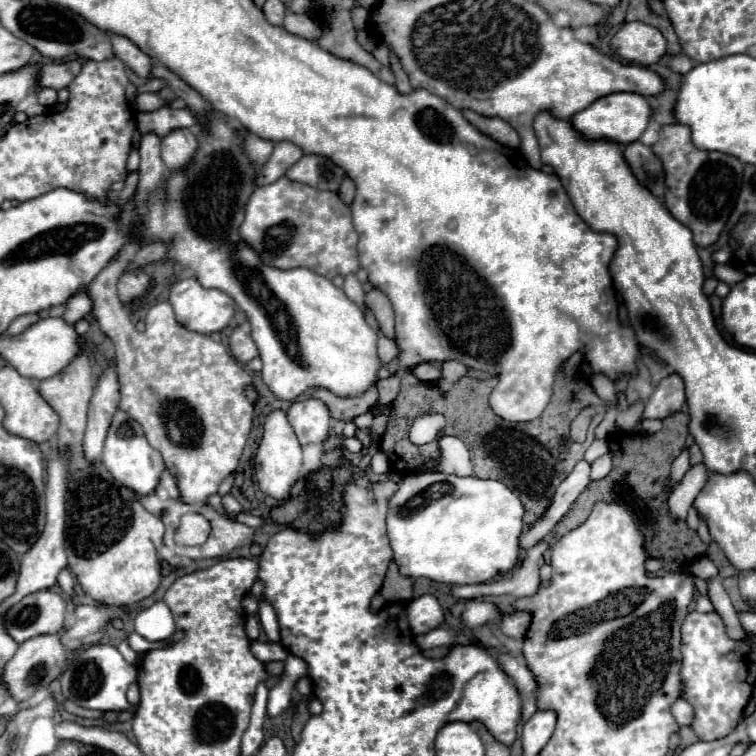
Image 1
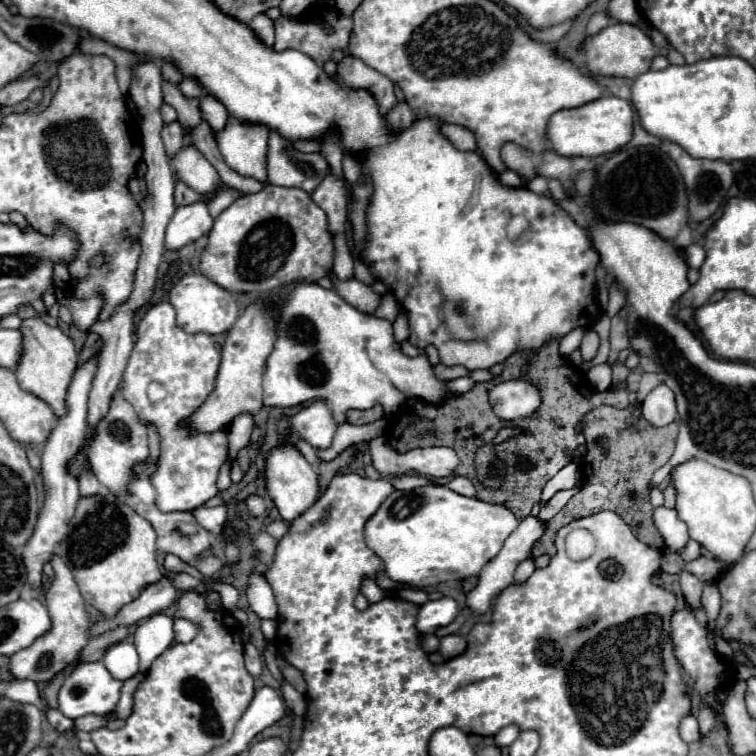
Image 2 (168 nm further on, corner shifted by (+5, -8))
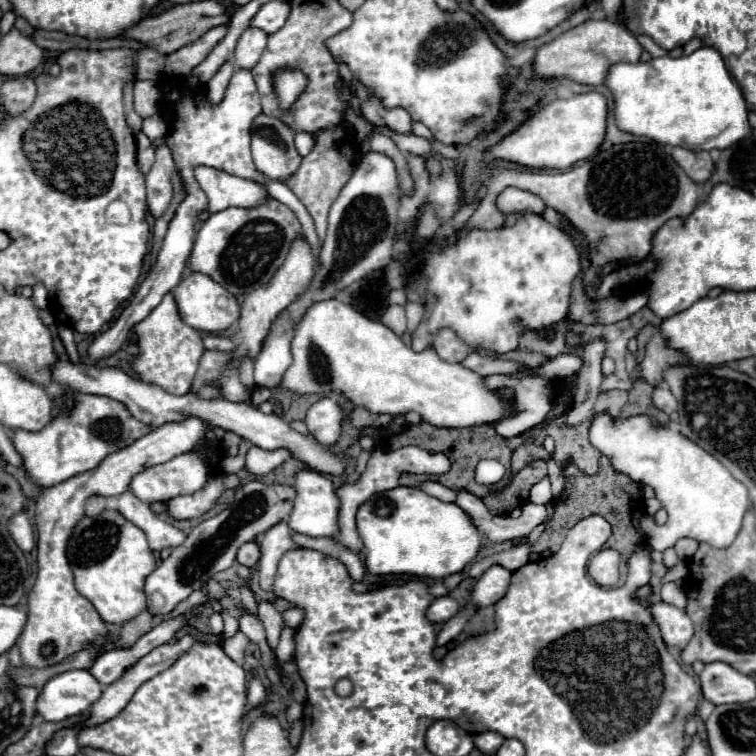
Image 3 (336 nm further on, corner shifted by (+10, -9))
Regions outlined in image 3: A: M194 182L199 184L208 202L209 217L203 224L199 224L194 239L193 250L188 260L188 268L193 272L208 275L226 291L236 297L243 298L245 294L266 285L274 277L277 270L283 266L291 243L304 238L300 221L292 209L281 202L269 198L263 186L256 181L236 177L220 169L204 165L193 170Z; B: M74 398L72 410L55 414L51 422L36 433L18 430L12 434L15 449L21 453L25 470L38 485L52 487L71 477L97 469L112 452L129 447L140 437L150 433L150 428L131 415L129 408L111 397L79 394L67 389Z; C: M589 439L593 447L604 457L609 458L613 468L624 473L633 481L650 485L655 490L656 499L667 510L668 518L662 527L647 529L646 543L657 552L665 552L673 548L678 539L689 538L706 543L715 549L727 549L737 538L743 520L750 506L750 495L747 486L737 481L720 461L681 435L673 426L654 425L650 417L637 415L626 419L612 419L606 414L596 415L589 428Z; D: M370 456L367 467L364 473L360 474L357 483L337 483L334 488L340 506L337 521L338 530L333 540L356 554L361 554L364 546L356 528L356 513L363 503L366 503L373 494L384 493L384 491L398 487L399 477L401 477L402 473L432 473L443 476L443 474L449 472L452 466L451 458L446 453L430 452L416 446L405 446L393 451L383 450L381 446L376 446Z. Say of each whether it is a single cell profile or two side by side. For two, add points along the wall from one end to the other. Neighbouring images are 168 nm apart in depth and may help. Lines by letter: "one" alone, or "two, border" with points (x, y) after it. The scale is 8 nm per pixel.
A: two, border (269, 198), (255, 206), (228, 206), (210, 214)
B: one
C: one
D: one

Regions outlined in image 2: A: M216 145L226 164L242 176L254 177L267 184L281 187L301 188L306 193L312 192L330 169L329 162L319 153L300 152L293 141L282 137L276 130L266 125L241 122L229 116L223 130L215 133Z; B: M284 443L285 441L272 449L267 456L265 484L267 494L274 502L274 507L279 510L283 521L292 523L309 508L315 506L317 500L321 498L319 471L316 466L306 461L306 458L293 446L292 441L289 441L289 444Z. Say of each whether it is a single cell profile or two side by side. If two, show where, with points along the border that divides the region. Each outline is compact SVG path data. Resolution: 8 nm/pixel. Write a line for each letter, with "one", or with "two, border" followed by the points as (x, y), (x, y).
A: two, border (270, 129), (265, 153), (267, 182)
B: one

